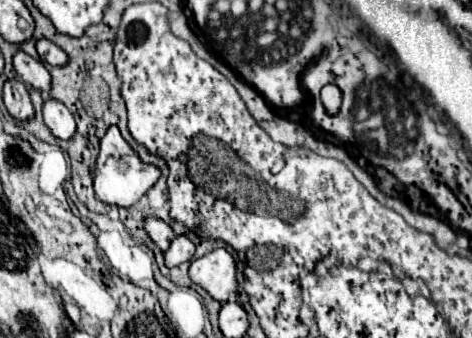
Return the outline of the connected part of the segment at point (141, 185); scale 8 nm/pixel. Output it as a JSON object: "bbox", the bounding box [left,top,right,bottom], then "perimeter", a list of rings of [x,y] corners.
{"bbox":[95,126,159,208],"perimeter":[[[111,126],[107,134],[101,138],[101,152],[95,168],[95,194],[103,204],[129,208],[157,182],[159,168],[151,164],[143,164],[139,156],[131,150],[131,146],[123,140],[117,126]]]}

